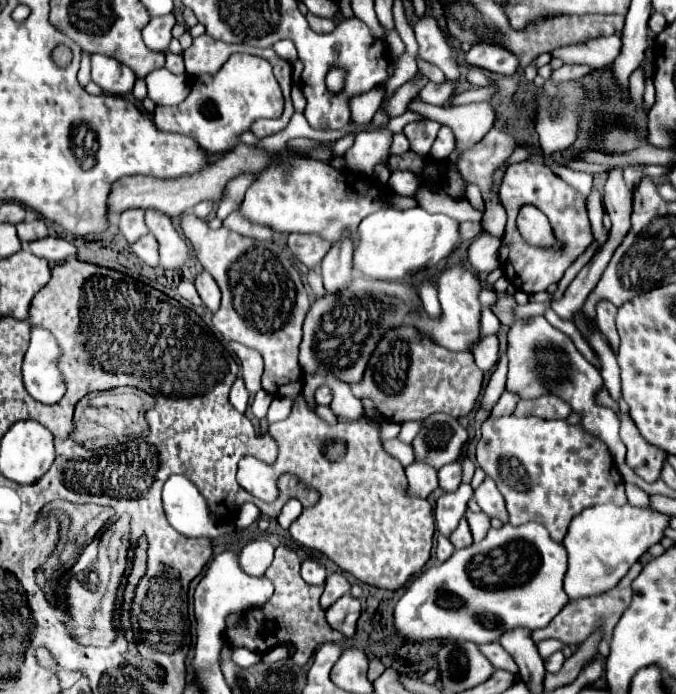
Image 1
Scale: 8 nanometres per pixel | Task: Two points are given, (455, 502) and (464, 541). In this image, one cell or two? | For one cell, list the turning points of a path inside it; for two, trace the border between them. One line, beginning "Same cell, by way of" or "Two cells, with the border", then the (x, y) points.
Two cells, with the border (450, 537), (451, 534), (457, 529), (457, 526), (459, 525), (461, 518), (464, 517)

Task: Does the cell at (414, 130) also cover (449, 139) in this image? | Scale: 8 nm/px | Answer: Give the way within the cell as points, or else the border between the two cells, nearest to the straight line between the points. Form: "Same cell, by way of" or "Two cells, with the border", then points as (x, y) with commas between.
Two cells, with the border (427, 158), (429, 152), (431, 151), (431, 146), (433, 146), (433, 142), (435, 142), (436, 140), (439, 130), (442, 129), (442, 125)

